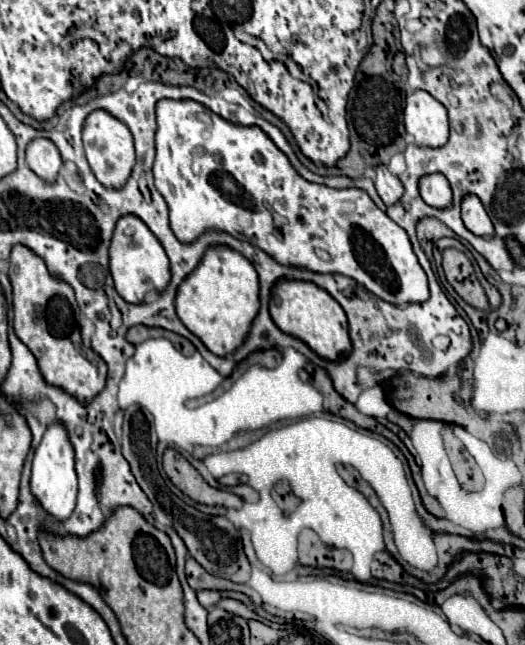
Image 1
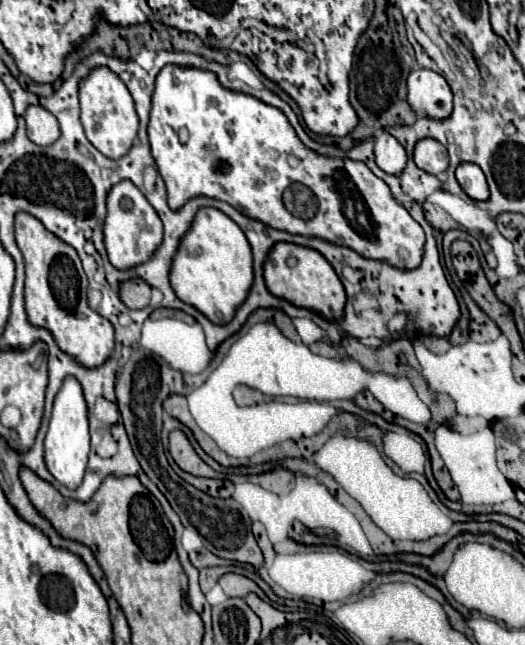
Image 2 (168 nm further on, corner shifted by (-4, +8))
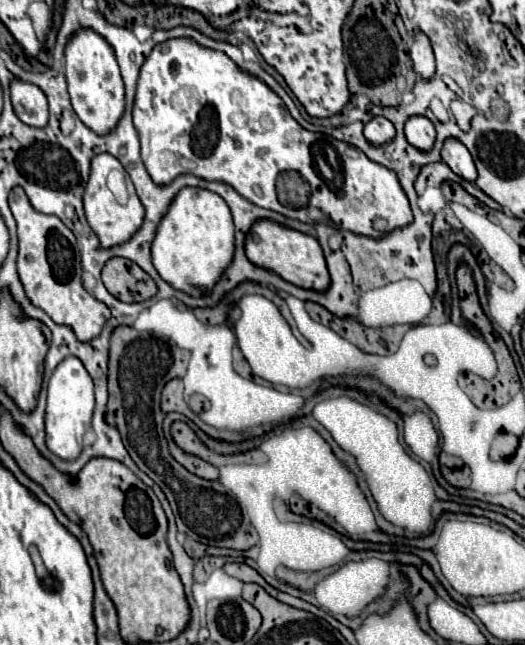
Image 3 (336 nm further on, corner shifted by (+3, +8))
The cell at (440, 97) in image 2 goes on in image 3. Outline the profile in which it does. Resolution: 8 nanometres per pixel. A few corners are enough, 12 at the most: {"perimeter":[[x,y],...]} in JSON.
{"perimeter":[[424,34],[414,36],[410,58],[422,80],[436,72],[434,54]]}

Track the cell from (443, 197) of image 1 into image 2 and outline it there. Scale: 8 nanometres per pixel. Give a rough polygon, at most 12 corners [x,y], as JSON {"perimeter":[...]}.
{"perimeter":[[435,138],[415,144],[415,164],[429,174],[447,170],[447,148]]}

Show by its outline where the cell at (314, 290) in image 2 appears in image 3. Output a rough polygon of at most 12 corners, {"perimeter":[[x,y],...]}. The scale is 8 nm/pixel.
{"perimeter":[[258,220],[246,256],[304,290],[328,290],[318,240]]}

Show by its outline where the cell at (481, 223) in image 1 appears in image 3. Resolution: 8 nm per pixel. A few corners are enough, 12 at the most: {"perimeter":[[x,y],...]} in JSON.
{"perimeter":[[454,138],[442,148],[448,168],[468,182],[476,182],[476,166]]}

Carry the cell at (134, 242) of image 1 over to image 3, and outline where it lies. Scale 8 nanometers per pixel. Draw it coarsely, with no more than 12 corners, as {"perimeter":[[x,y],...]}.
{"perimeter":[[92,160],[84,190],[86,220],[102,248],[122,246],[144,222],[134,184],[118,200],[106,186],[120,162]]}

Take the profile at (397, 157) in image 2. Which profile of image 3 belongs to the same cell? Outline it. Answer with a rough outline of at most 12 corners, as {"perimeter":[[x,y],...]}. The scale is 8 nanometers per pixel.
{"perimeter":[[376,116],[364,126],[372,146],[392,142],[396,130],[386,118]]}

